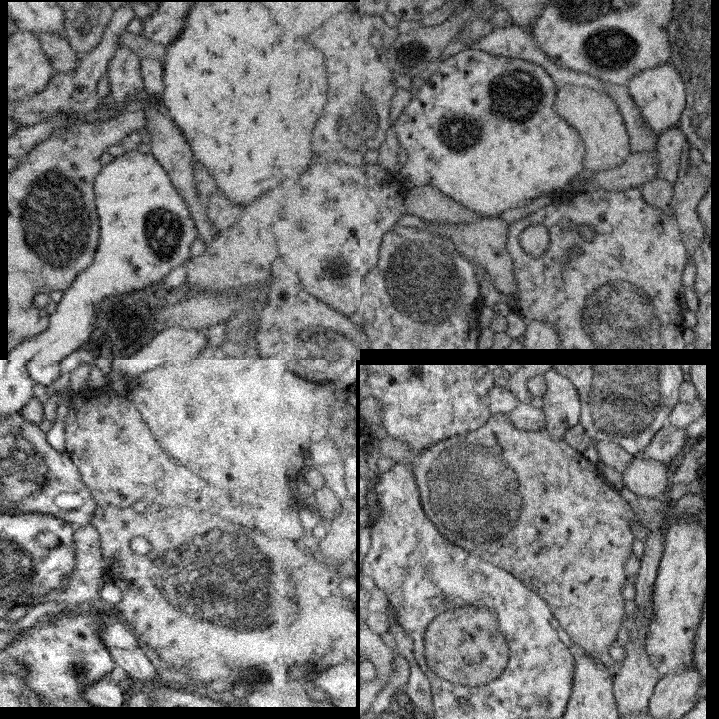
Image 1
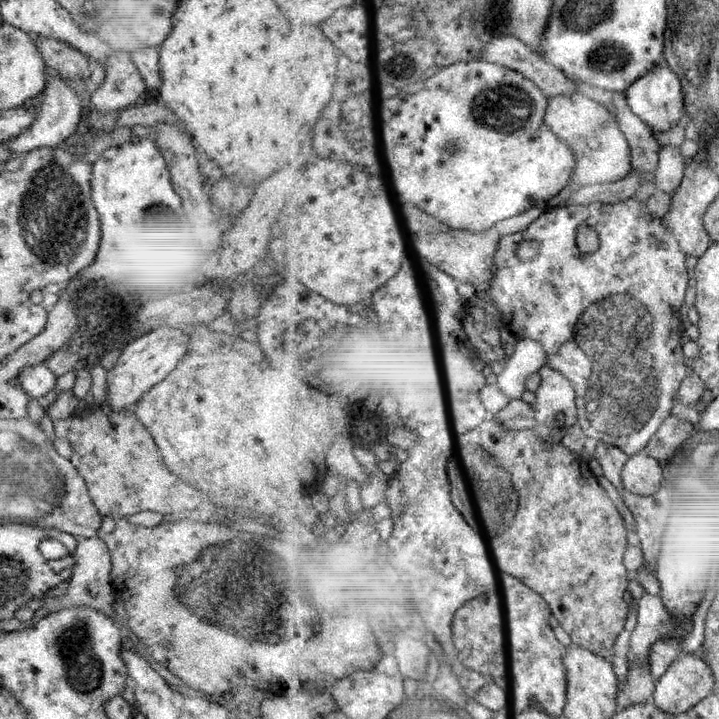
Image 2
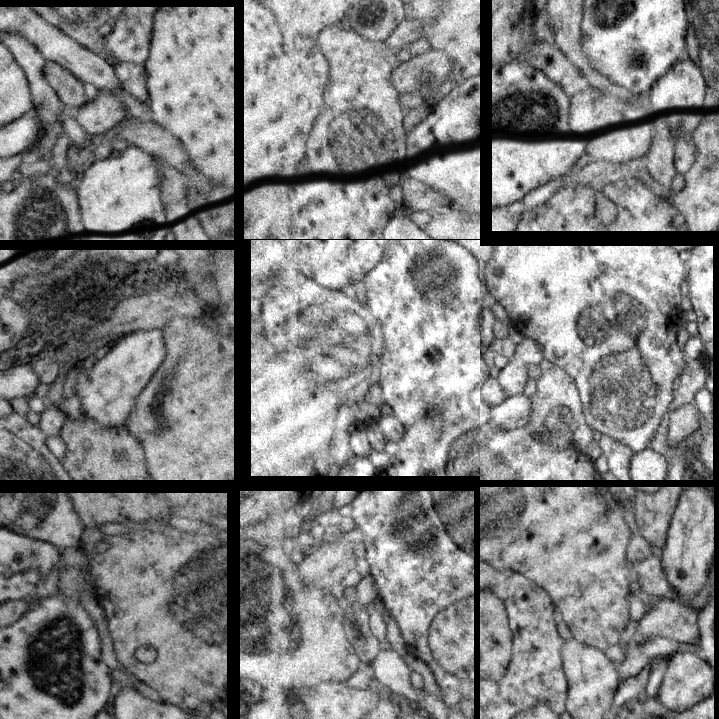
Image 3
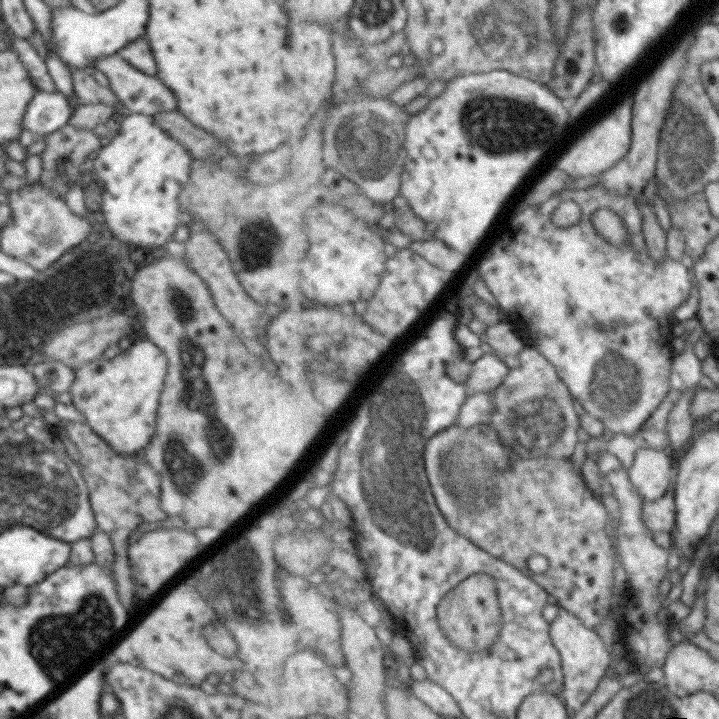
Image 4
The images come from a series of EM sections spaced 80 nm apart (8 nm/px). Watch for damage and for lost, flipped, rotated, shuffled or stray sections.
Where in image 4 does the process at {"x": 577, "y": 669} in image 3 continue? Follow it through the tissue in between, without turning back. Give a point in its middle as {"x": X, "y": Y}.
{"x": 587, "y": 661}

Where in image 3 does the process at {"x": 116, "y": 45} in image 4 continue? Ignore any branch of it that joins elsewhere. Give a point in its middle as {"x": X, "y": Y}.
{"x": 129, "y": 42}

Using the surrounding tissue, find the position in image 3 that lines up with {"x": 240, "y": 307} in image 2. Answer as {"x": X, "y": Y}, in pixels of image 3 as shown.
{"x": 226, "y": 309}

